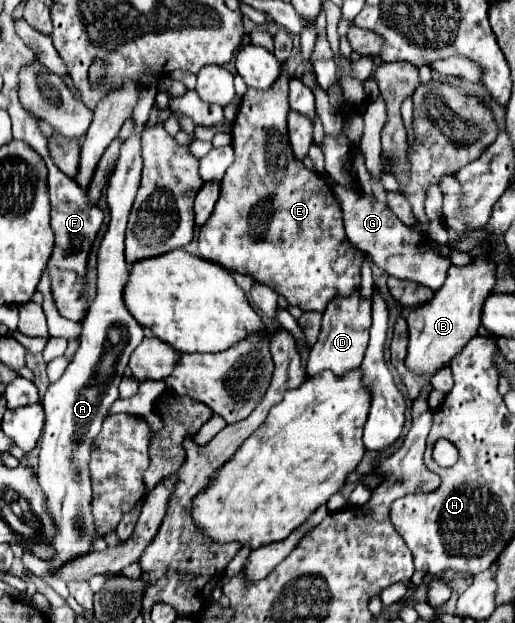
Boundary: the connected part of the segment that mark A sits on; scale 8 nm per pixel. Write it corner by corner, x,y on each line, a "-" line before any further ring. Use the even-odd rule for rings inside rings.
149,70
137,78
139,84
139,100
131,114
135,124
131,136
121,144
121,152
117,164
111,172
107,184
107,204
109,204
109,230
101,242
97,254
97,298
91,302
89,312
83,320
83,334
79,338
79,350
69,362
65,374
53,382
43,398
43,408
47,414
45,432
41,438
39,466
37,478
45,492
45,506
49,510
49,518
53,518
55,536
51,546
55,548
53,562
49,564
49,572
57,572
65,562
73,558
81,558
93,552
93,540
99,536
95,530
93,514
91,514
91,478
89,478
89,454
93,438
97,438
105,416
109,414
113,402
119,398
119,382
127,370
129,358
137,344
143,340
143,326
129,314
123,302
125,282
129,282
129,264
125,262
125,224
129,218
129,210
133,206
143,158
141,158
141,134
149,120
149,112
155,104
155,96
159,92
159,78
153,78

